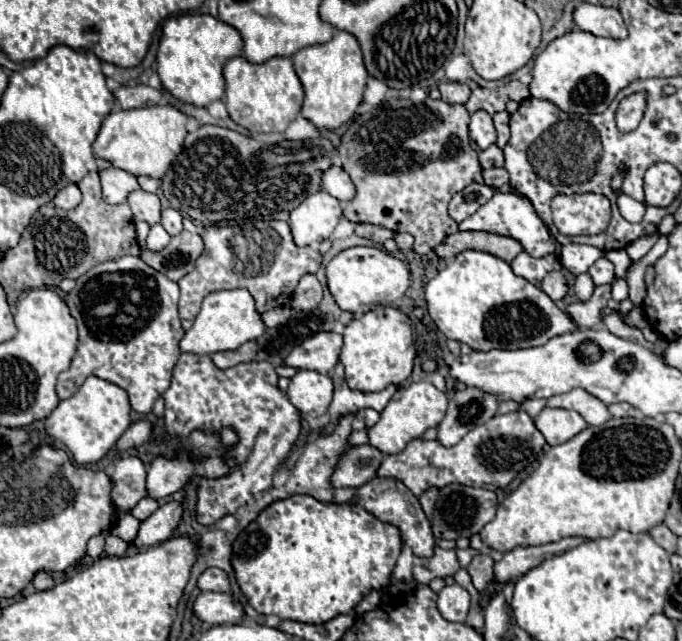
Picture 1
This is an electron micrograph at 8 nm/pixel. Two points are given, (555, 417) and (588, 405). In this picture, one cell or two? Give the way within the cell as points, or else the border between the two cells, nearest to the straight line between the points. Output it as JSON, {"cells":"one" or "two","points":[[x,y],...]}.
{"cells":"two","points":[[546,407],[574,410],[575,412],[581,414],[581,416],[585,419],[585,422],[587,422],[587,424],[590,425]]}

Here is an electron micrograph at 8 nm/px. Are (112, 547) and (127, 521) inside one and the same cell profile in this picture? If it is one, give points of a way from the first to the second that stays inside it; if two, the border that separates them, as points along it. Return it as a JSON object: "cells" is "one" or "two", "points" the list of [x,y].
{"cells":"two","points":[[111,535],[119,536],[119,538],[122,538],[123,540],[126,540],[128,543],[131,544]]}

